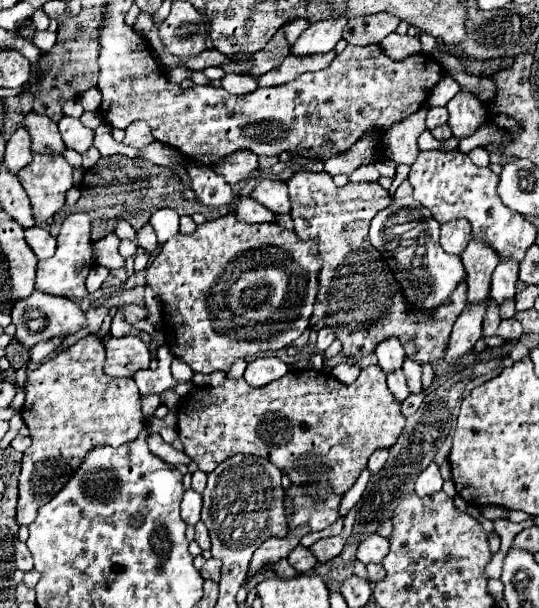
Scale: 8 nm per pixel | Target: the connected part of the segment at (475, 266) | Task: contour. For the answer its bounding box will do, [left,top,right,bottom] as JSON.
[461,236,499,302]

